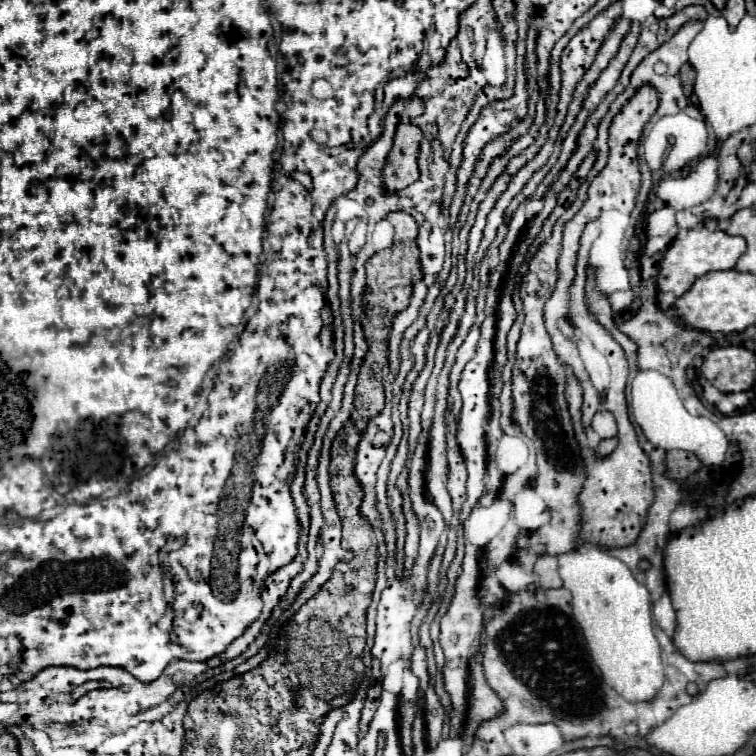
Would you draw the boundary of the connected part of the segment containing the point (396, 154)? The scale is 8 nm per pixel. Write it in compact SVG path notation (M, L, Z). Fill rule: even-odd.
M412 124L398 126L392 152L383 170L384 182L390 192L402 190L418 180L420 172L418 172L416 154L418 154L422 138L424 134L418 126L412 126Z

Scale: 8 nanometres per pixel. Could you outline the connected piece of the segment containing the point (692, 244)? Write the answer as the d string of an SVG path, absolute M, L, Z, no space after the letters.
M692 228L682 240L676 240L668 252L662 258L660 272L658 272L658 288L660 292L674 292L676 296L682 296L692 288L696 278L704 276L710 270L732 270L738 262L738 258L746 250L746 240L742 236L730 236L724 230L708 230Z

